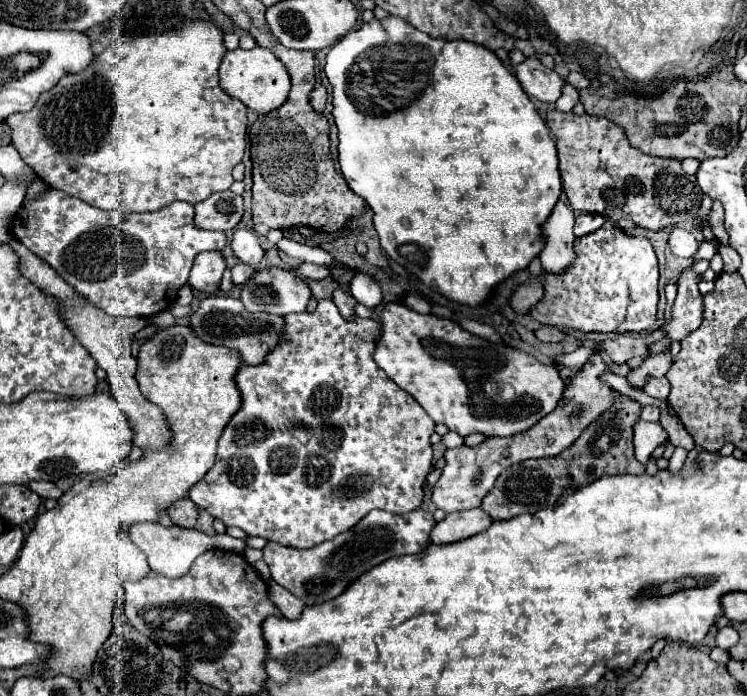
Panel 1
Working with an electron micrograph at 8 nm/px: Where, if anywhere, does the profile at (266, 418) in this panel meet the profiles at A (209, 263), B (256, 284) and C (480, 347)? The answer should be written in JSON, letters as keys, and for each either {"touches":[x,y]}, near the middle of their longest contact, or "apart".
{"A":"apart","B":{"touches":[295,312]},"C":{"touches":[396,383]}}

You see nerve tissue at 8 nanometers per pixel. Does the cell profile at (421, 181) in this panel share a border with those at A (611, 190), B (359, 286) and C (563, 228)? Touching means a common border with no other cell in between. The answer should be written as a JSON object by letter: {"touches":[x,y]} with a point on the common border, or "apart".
{"A":{"touches":[557,157]},"B":"apart","C":{"touches":[543,224]}}

